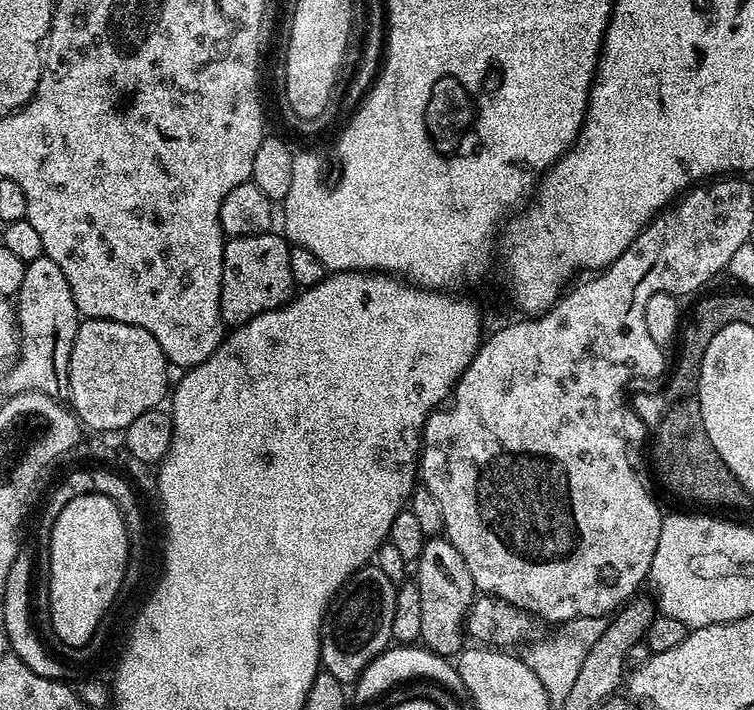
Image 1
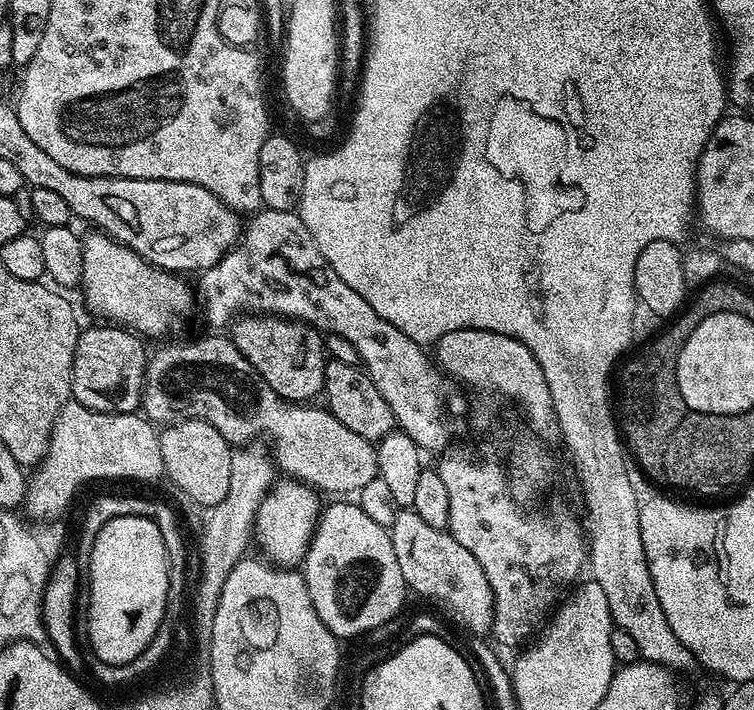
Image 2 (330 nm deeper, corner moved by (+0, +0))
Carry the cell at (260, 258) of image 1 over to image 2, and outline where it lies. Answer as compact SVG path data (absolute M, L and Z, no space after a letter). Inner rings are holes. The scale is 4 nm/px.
M244 314L231 325L230 339L246 362L254 366L257 377L266 381L282 400L312 402L323 393L326 353L320 329L271 314Z

